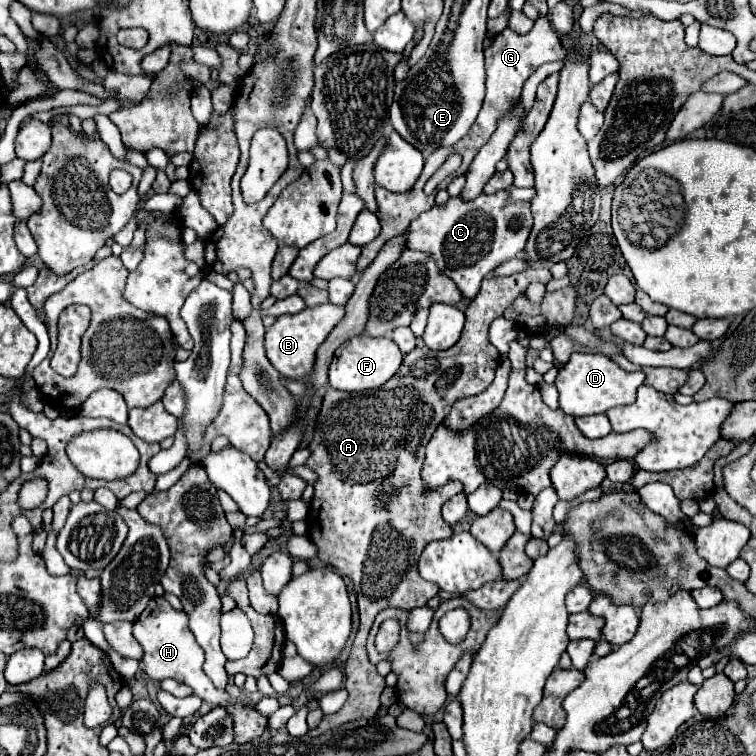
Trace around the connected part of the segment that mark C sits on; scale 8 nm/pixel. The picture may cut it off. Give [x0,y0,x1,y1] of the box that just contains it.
[407,191,533,299]

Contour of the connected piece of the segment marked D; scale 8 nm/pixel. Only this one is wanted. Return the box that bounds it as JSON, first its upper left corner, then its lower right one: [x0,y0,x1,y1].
[555,353,645,439]

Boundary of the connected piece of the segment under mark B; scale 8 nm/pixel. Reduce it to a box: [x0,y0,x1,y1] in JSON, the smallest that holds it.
[265,303,345,379]

